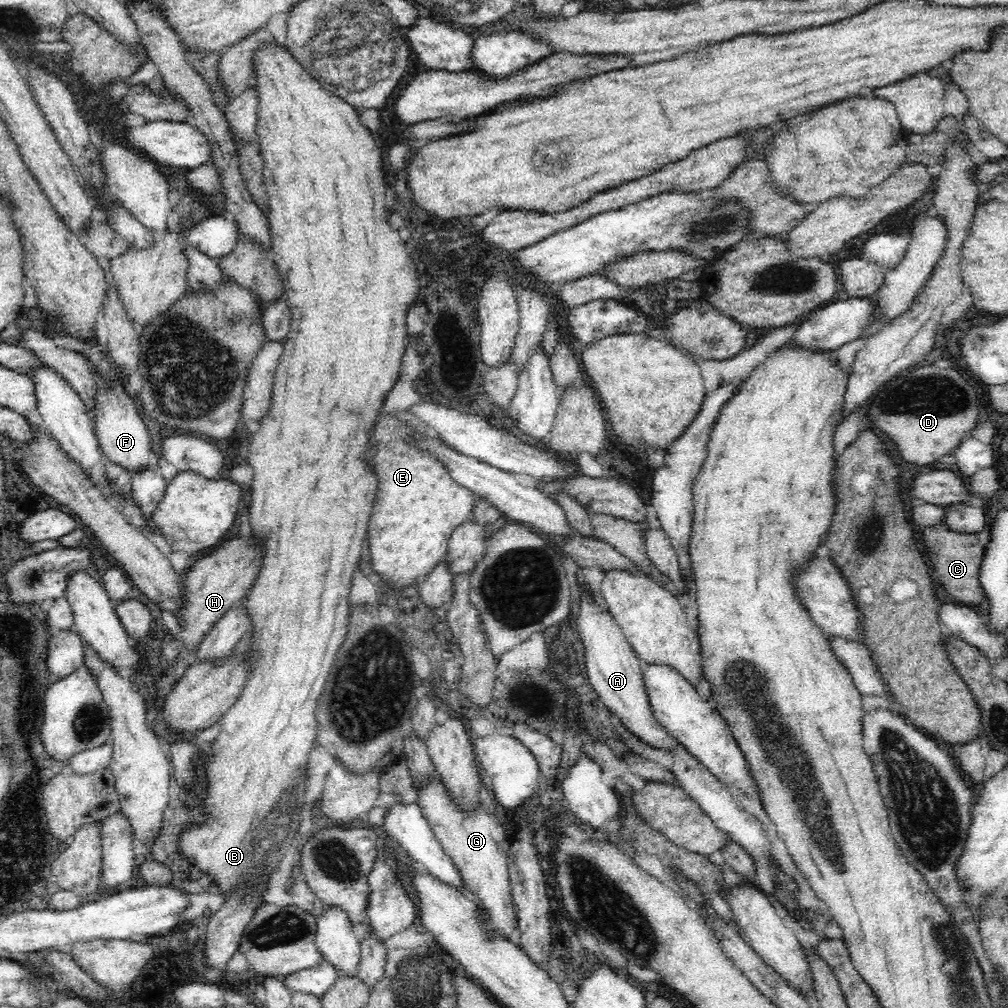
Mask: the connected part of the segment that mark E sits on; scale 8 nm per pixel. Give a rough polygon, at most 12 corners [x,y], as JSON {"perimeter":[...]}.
{"perimeter":[[396,416],[372,428],[371,567],[395,590],[444,561],[477,499]]}

